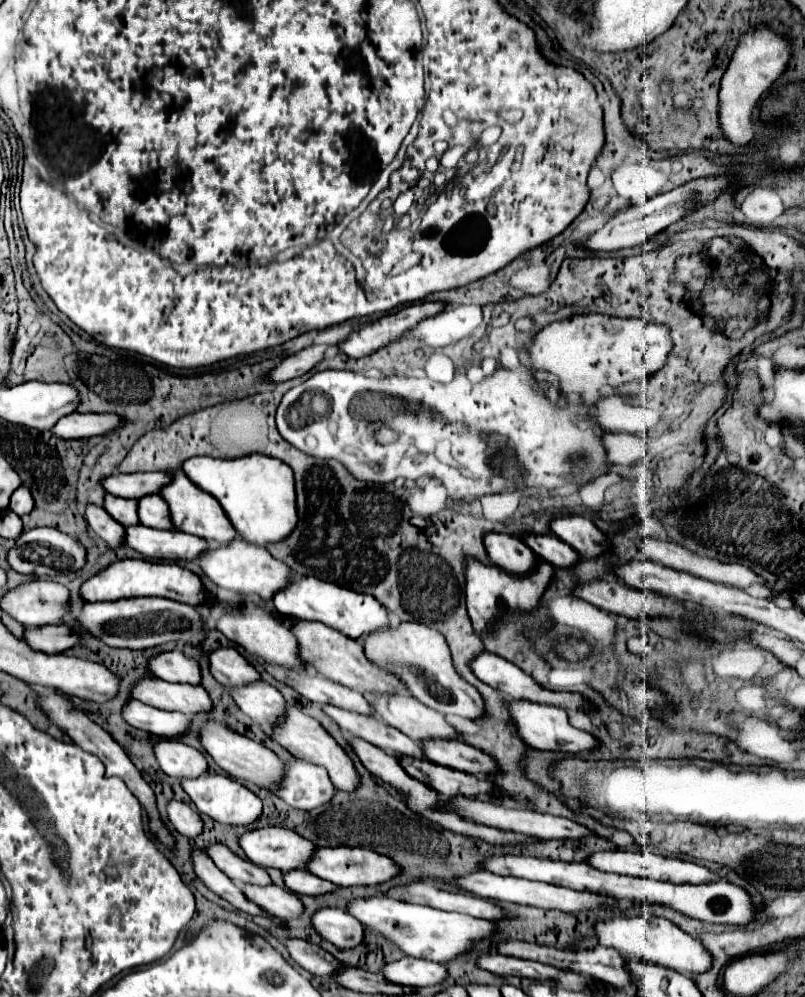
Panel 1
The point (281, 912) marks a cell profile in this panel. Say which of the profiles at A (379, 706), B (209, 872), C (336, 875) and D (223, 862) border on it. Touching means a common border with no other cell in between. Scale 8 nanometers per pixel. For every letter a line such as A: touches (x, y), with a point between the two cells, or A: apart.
A: apart
B: touches (254, 902)
C: apart
D: touches (257, 885)

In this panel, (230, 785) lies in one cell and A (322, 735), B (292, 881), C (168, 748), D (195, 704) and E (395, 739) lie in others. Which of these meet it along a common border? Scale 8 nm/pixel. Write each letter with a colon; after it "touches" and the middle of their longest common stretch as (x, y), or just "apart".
A: apart
B: apart
C: touches (193, 778)
D: apart
E: apart

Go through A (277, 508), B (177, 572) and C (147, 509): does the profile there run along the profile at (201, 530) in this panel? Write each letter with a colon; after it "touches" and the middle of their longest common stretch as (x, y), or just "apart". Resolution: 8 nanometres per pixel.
A: touches (213, 498)
B: apart
C: touches (169, 511)

